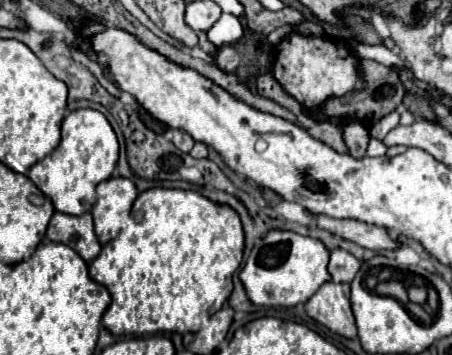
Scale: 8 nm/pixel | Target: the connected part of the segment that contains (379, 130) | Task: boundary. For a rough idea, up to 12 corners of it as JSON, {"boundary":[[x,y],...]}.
{"boundary":[[400,112],[384,116],[370,128],[370,136],[382,140],[400,124]]}

